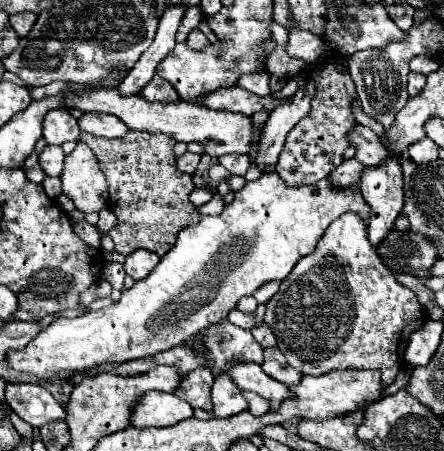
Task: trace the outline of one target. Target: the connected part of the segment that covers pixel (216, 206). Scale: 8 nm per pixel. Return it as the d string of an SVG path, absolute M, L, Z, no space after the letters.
M215 194L207 204L203 204L203 206L199 206L197 210L201 212L201 214L209 214L209 216L217 216L217 214L221 214L223 212L223 198L219 196L219 194Z

